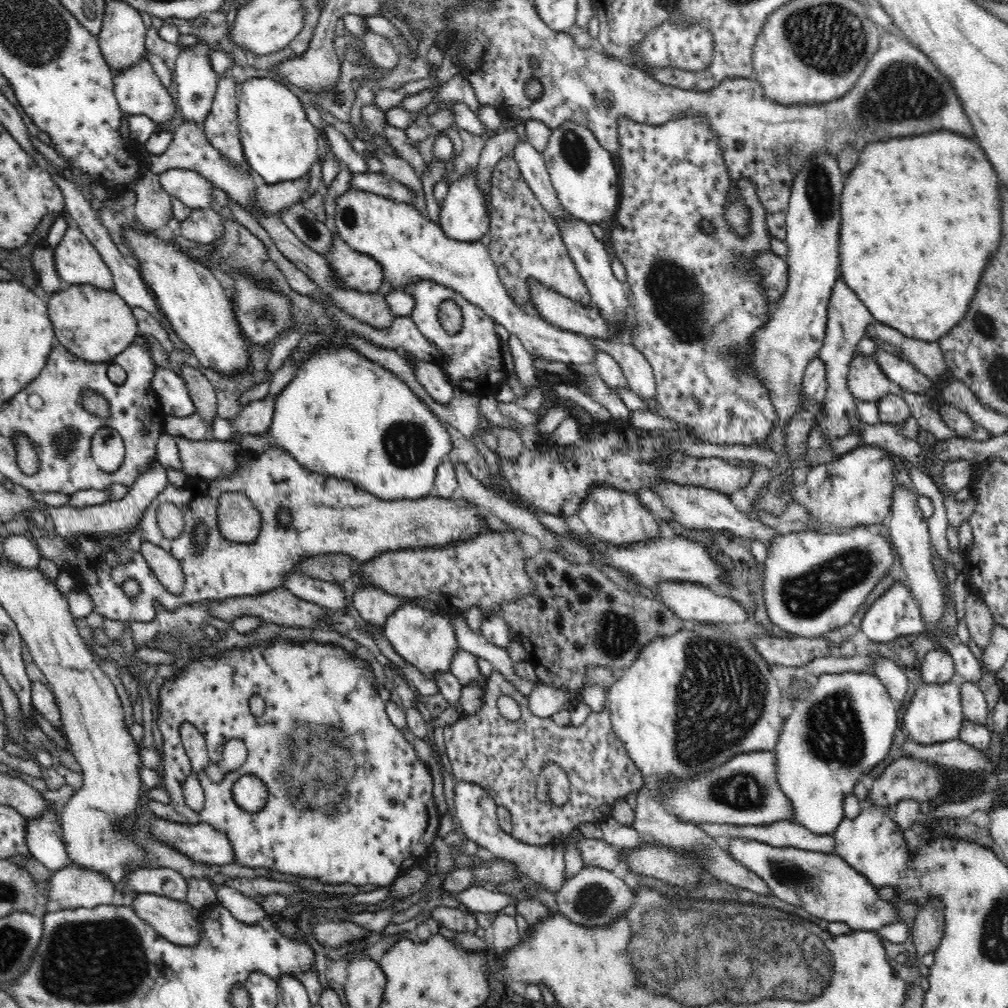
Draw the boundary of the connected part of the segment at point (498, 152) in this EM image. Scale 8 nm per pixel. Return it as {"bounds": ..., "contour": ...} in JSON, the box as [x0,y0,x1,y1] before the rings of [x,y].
{"bounds":[477,123,527,208],"contour":[[[523,123],[515,130],[504,131],[500,130],[498,133],[486,137],[486,144],[484,144],[480,160],[477,166],[477,181],[478,184],[483,188],[485,196],[487,196],[487,208],[491,208],[491,196],[490,196],[490,176],[492,176],[492,170],[494,170],[494,163],[492,161],[510,154],[514,144],[518,140],[527,140],[526,133],[524,133]]]}

